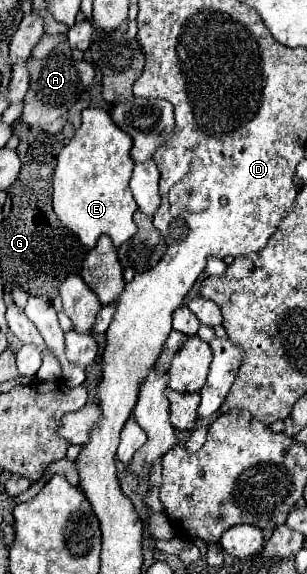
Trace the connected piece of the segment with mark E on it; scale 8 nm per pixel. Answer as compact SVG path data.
M84 109L82 125L58 155L52 181L54 213L62 225L70 229L88 249L96 245L100 235L108 235L112 243L120 247L136 233L132 215L138 207L128 185L134 167L130 149L132 137L114 125L108 111Z

